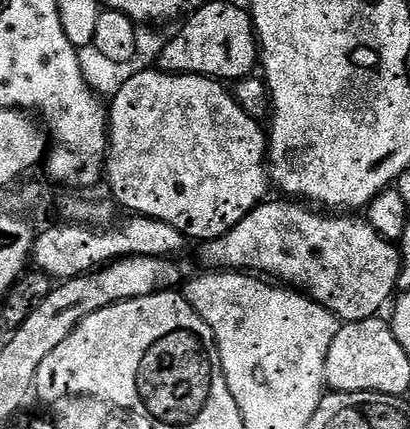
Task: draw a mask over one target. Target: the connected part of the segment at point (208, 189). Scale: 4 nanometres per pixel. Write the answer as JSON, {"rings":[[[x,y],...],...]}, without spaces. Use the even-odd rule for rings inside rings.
{"rings":[[[152,68],[153,70],[145,70],[142,74],[133,74],[124,79],[116,87],[115,93],[117,95],[113,98],[113,106],[108,107],[109,111],[109,148],[107,151],[107,157],[105,160],[105,173],[104,177],[109,178],[109,190],[113,195],[111,195],[112,201],[116,203],[118,207],[124,208],[126,206],[129,209],[129,212],[133,214],[142,214],[144,218],[154,218],[155,220],[163,220],[167,224],[171,224],[175,228],[179,228],[179,232],[185,235],[186,239],[193,240],[193,238],[198,238],[198,243],[204,244],[206,242],[210,242],[212,238],[222,238],[227,231],[231,228],[235,228],[235,224],[239,224],[243,221],[247,215],[253,211],[256,206],[261,205],[262,202],[266,201],[267,195],[265,194],[268,190],[271,190],[271,171],[267,165],[267,134],[263,129],[262,123],[258,121],[256,118],[252,118],[251,116],[247,116],[247,112],[243,112],[243,108],[236,100],[233,98],[232,93],[228,89],[224,90],[222,83],[218,81],[216,78],[206,78],[204,74],[171,74],[168,72],[162,72],[160,69]]]}

